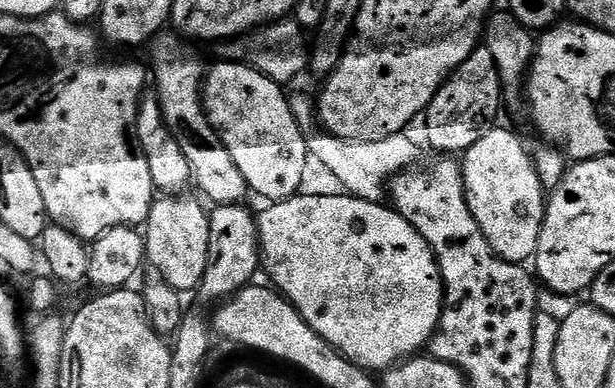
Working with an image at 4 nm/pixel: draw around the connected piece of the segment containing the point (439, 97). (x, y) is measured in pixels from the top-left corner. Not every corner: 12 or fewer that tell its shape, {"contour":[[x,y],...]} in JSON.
{"contour":[[478,47],[423,114],[437,155],[463,155],[498,124],[495,55]]}

